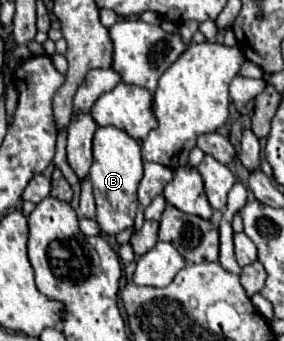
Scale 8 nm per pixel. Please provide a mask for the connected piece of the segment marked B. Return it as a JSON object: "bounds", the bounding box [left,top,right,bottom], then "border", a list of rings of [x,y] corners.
{"bounds":[89,127,143,235],"border":[[[97,127],[93,137],[93,165],[89,171],[95,203],[97,203],[97,223],[101,231],[109,235],[117,235],[119,231],[133,225],[139,201],[137,201],[137,185],[143,177],[143,157],[141,145],[131,139],[125,131],[115,127]]]}

